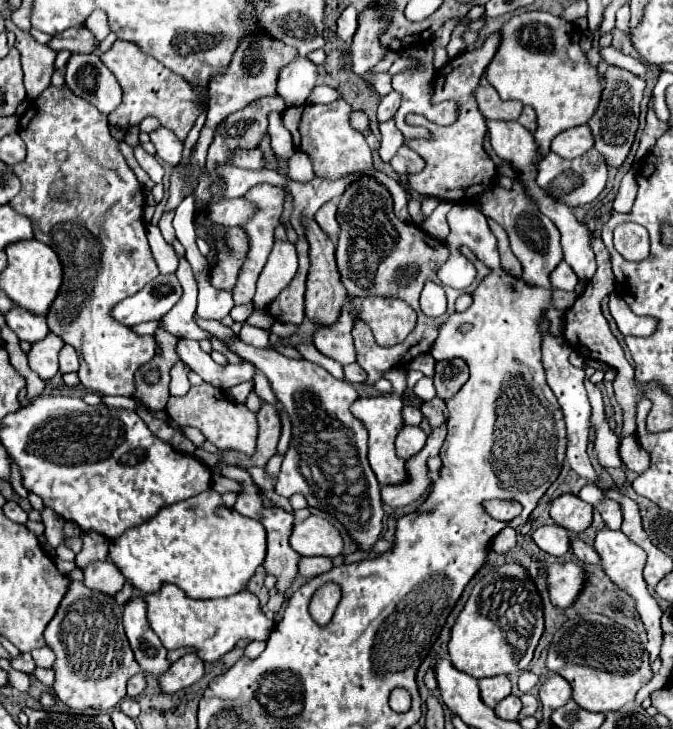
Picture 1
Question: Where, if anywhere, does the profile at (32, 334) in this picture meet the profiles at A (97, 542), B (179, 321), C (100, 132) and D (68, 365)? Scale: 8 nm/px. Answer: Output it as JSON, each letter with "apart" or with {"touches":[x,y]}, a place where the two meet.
{"A":"apart","B":"apart","C":{"touches":[47,324]},"D":"apart"}

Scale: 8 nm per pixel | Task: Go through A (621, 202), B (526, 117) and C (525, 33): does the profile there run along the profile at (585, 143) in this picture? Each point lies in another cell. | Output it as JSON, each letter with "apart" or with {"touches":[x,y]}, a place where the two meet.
{"A":"apart","B":"apart","C":{"touches":[562,131]}}

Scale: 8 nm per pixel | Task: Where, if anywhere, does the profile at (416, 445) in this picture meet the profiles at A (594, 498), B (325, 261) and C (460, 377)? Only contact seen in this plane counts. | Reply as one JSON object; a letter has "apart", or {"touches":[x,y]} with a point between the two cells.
{"A":"apart","B":"apart","C":"apart"}

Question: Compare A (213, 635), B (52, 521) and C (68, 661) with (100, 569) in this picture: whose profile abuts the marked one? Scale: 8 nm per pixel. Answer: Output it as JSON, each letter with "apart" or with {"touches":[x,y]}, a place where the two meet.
{"A":"apart","B":"apart","C":{"touches":[97,590]}}

